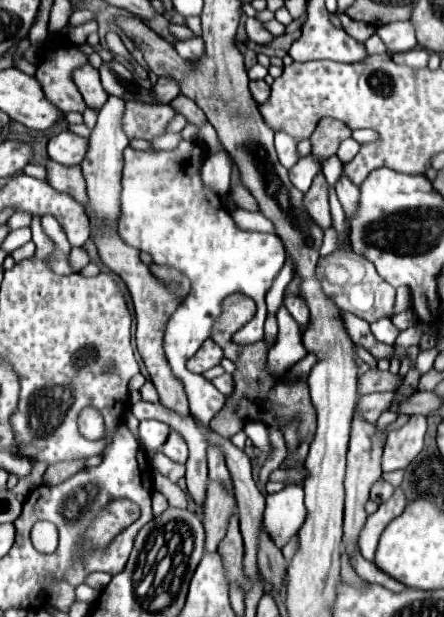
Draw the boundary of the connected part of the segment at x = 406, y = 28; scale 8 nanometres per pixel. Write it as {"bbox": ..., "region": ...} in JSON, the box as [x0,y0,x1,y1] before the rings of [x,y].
{"bbox":[377,21,417,55],"region":[[[397,21],[397,23],[389,23],[385,27],[379,27],[377,35],[387,45],[389,55],[399,53],[399,51],[409,51],[409,49],[417,47],[415,27],[413,27],[411,21]]]}

